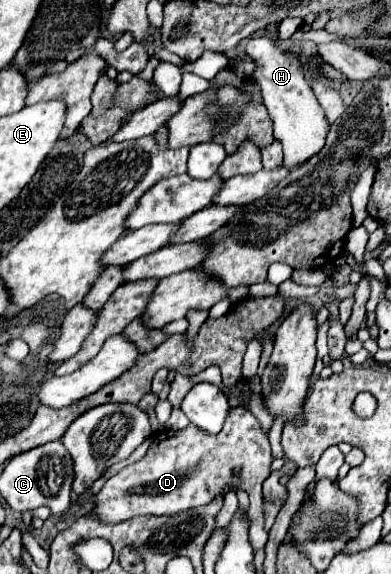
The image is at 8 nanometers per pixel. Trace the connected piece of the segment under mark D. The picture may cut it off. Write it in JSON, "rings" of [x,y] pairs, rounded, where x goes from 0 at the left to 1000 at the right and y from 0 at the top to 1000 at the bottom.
{"rings":[[[609,707],[588,714],[573,746],[547,760],[517,756],[517,749],[491,739],[471,749],[419,749],[399,756],[363,801],[327,808],[271,836],[246,864],[240,889],[266,909],[312,909],[363,895],[440,899],[532,878],[573,857],[573,843],[598,843],[598,850],[634,857],[637,941],[650,958],[665,958],[685,941],[685,927],[675,923],[670,840],[691,826],[691,805],[696,787],[685,760],[639,714]]]}

